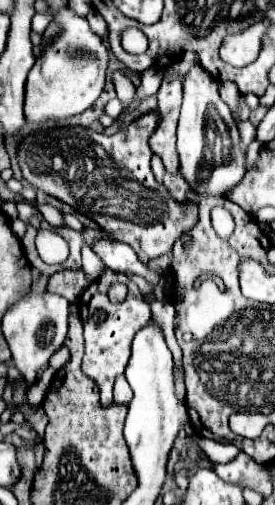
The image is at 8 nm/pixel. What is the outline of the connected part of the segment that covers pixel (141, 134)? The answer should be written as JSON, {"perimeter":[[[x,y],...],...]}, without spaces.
{"perimeter":[[[157,111],[143,113],[115,135],[89,137],[89,129],[83,127],[31,135],[17,155],[23,177],[93,219],[113,239],[131,245],[141,263],[149,263],[171,251],[175,239],[199,221],[197,203],[179,203],[165,185],[157,183],[151,171],[149,137],[155,133],[159,119]]]}

